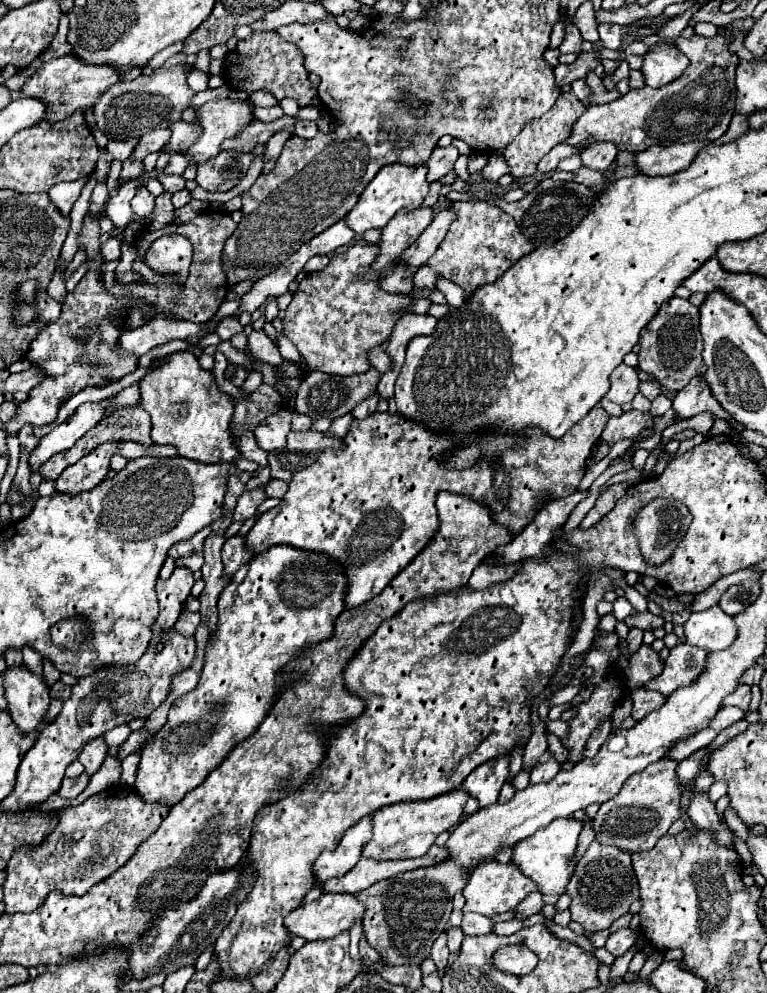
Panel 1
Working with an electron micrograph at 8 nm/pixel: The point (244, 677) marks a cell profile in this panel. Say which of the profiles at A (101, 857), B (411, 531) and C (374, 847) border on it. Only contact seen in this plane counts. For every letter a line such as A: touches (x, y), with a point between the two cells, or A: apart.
A: touches (146, 801)
B: touches (317, 553)
C: apart

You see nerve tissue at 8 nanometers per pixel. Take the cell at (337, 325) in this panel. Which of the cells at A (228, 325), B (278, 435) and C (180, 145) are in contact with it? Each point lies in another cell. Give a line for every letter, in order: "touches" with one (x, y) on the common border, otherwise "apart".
A: apart
B: apart
C: apart

